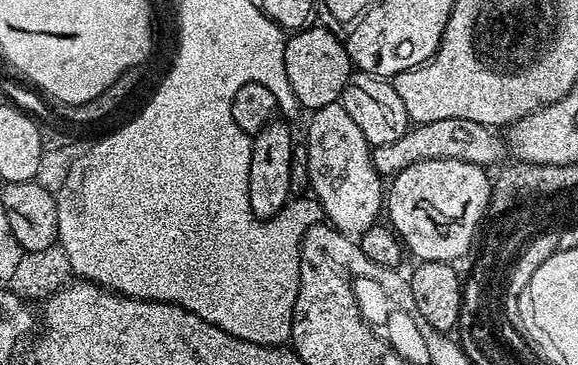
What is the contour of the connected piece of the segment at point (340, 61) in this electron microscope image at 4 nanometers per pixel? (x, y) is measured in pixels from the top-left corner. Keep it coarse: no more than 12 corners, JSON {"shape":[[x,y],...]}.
{"shape":[[307,25],[286,38],[284,82],[307,111],[339,101],[343,39]]}

